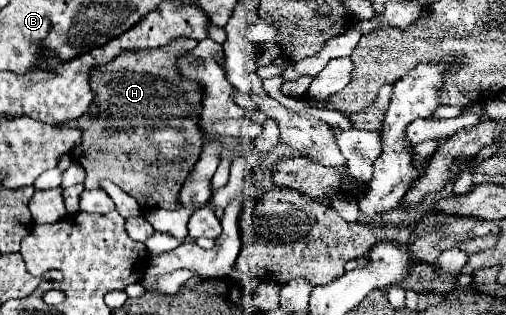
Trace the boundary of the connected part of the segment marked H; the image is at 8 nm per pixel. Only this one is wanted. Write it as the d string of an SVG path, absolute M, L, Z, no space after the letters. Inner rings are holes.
M180 39L178 43L170 43L170 47L158 47L154 51L126 51L126 55L120 55L118 59L114 59L114 63L108 63L106 67L102 67L102 71L98 71L98 75L94 75L94 91L98 91L96 101L102 107L100 119L84 115L82 119L68 123L86 131L82 145L72 151L74 163L82 165L86 171L86 189L98 189L102 179L110 179L130 197L134 197L144 211L174 211L180 207L182 183L200 157L202 131L198 127L198 119L202 113L204 91L198 81L188 81L178 73L176 61L180 55L190 53L196 45L196 41ZM166 163L176 163L180 169L166 169Z

